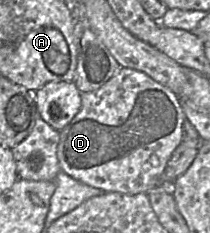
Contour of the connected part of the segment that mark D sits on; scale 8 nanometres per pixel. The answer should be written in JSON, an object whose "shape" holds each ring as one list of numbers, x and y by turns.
{"shape":[[120,68,99,89,82,94,80,111,59,131,57,156,61,172,103,192,148,194,157,189,168,160,183,141,185,118,182,101,169,88,141,71]]}

